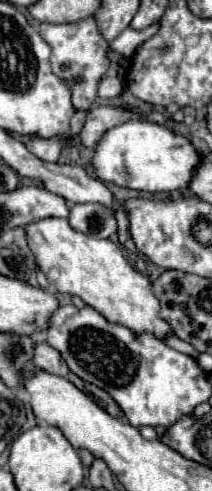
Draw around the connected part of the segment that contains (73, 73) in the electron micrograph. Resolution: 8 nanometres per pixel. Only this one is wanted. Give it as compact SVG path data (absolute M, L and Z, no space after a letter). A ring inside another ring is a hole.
M93 18L75 22L75 24L41 24L41 38L51 46L51 68L53 74L71 84L71 102L75 110L89 108L97 98L97 86L105 72L111 66L109 60L109 42L101 38L97 24ZM61 64L69 64L69 70L63 72Z

